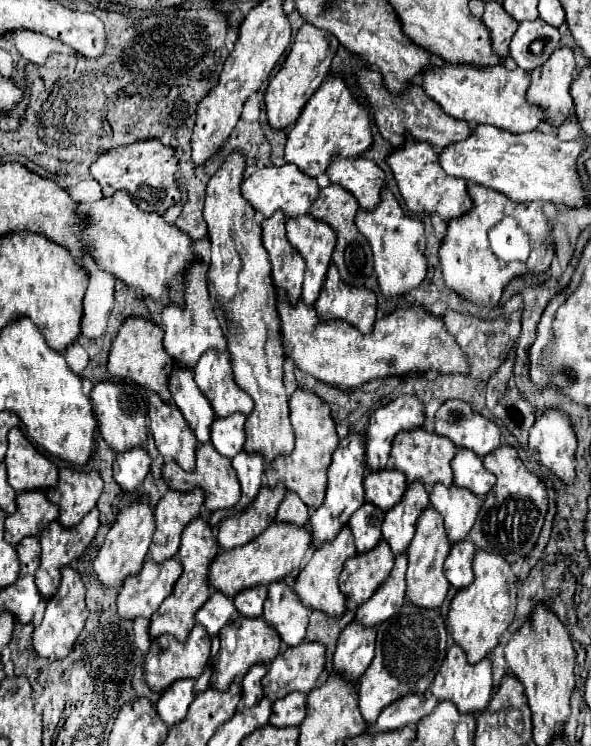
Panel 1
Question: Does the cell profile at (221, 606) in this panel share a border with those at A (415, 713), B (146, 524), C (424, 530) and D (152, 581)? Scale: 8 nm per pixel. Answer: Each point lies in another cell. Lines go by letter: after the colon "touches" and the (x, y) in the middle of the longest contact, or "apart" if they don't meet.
A: apart
B: apart
C: apart
D: apart

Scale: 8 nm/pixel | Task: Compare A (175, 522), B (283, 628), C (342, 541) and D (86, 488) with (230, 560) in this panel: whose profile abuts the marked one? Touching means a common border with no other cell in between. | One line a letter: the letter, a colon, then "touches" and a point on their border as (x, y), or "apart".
A: apart
B: touches (275, 581)
C: touches (306, 559)
D: apart

